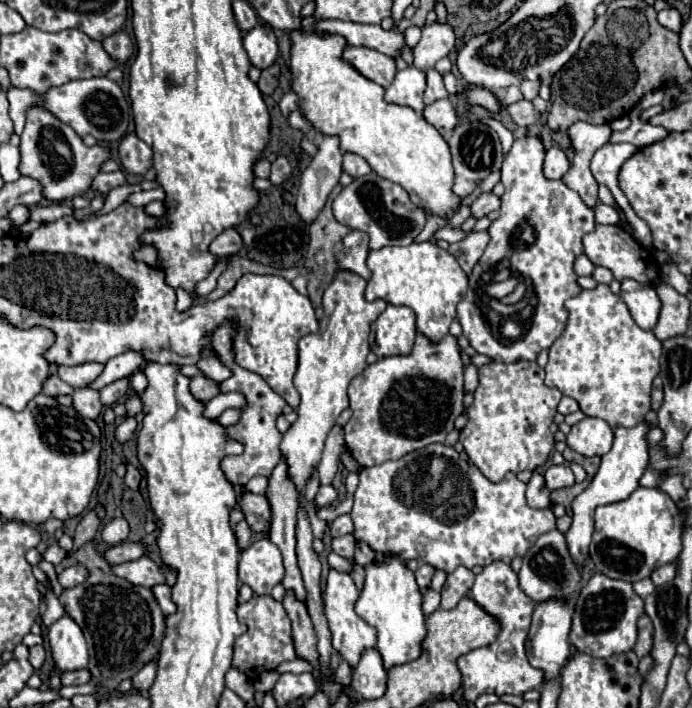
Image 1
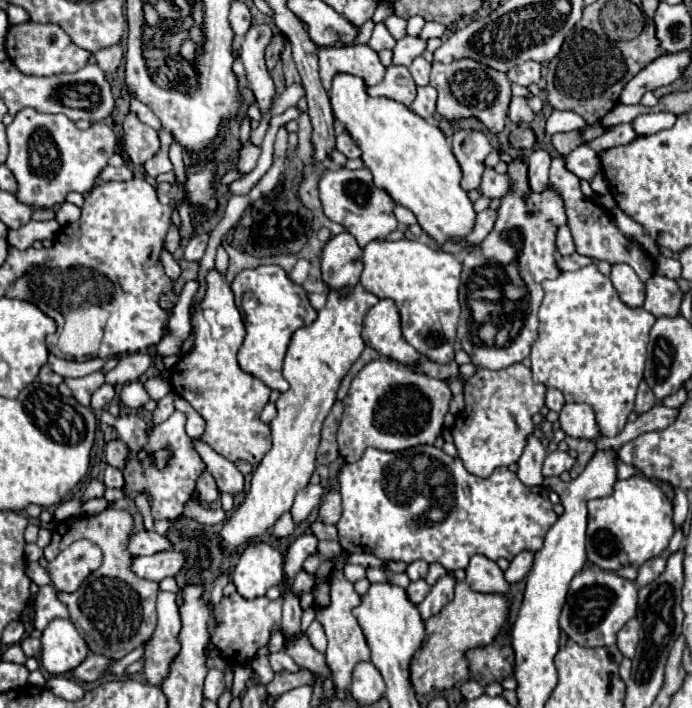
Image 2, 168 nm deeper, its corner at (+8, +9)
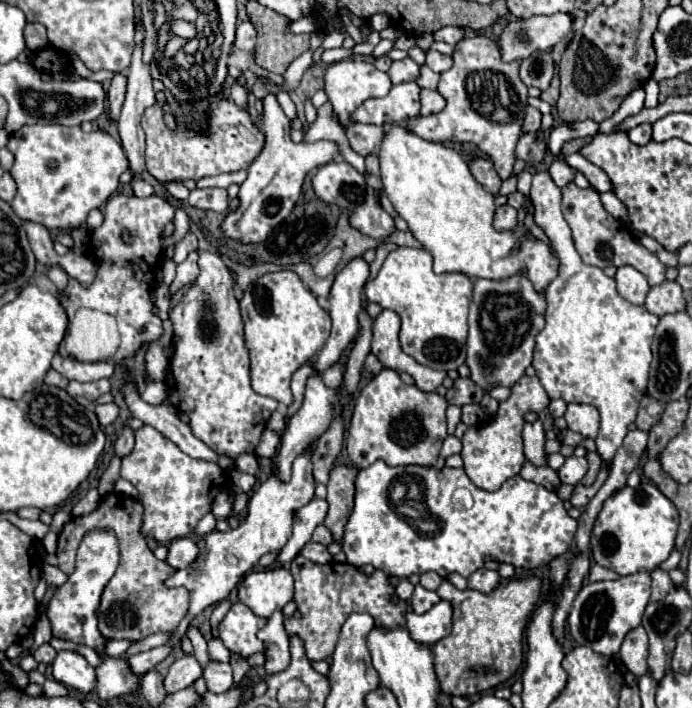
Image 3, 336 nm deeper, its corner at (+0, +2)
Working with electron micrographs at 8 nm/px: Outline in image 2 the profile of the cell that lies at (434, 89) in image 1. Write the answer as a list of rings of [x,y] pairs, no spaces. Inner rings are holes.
[[[420,56],[420,58],[416,58],[416,60],[412,62],[412,66],[410,66],[410,74],[412,74],[412,78],[414,78],[414,82],[416,82],[418,86],[428,86],[430,64]]]

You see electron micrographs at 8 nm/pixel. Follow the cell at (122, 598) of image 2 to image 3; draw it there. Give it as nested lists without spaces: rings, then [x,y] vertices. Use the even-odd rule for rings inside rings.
[[[108,493],[100,499],[98,507],[82,517],[74,517],[64,525],[62,533],[58,535],[58,567],[67,575],[75,570],[76,549],[80,543],[80,537],[88,533],[88,529],[96,527],[108,527],[114,529],[118,543],[120,543],[120,565],[110,583],[106,585],[106,591],[102,595],[102,603],[98,609],[98,621],[100,631],[106,639],[132,639],[140,641],[146,639],[152,633],[166,633],[174,631],[178,623],[188,613],[188,591],[184,587],[166,587],[164,581],[176,571],[166,561],[160,561],[154,557],[154,553],[148,549],[146,539],[140,533],[140,517],[142,517],[142,505],[138,499],[126,497],[122,493]]]

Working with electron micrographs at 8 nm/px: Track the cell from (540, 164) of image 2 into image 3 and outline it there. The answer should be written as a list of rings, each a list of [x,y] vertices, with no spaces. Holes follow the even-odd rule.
[[[546,171],[534,173],[530,197],[534,205],[534,223],[546,233],[546,237],[550,239],[552,253],[558,257],[558,277],[548,285],[544,293],[548,305],[546,325],[536,335],[532,367],[536,369],[536,375],[550,399],[564,399],[566,403],[588,403],[600,411],[602,431],[596,437],[596,453],[604,463],[610,463],[614,459],[616,449],[622,445],[628,433],[628,425],[636,419],[638,401],[646,395],[648,367],[652,361],[650,343],[658,319],[644,305],[632,305],[630,301],[620,297],[616,291],[616,281],[612,277],[606,277],[602,269],[584,265],[580,261],[580,255],[576,253],[576,247],[572,243],[570,227],[562,217],[560,189],[554,185]]]

